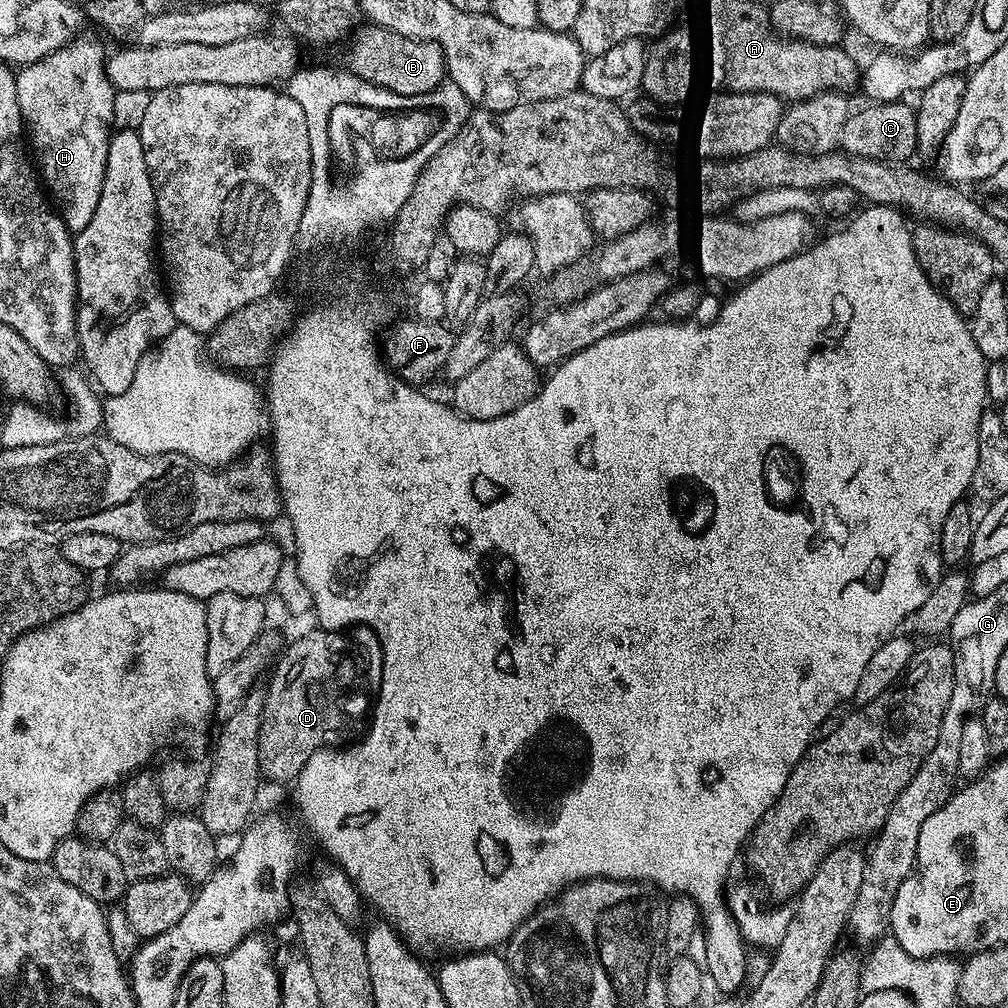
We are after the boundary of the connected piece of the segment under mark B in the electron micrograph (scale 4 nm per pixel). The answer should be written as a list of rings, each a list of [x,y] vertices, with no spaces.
[[[369,22],[364,26],[357,27],[348,40],[352,41],[348,44],[346,68],[358,78],[376,87],[384,87],[394,94],[406,96],[426,94],[445,81],[444,55],[431,40],[412,40]]]

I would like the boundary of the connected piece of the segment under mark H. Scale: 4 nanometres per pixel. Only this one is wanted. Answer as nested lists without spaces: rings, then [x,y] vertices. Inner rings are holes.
[[[79,44],[53,52],[51,56],[39,60],[36,64],[25,64],[15,73],[18,106],[24,119],[26,136],[30,141],[35,163],[38,165],[39,179],[54,204],[56,199],[58,215],[73,234],[86,230],[90,218],[94,218],[98,198],[102,198],[108,138],[113,127],[112,111],[116,108],[115,98],[117,99],[112,84],[108,81],[105,65],[92,64],[91,50],[86,45]]]

